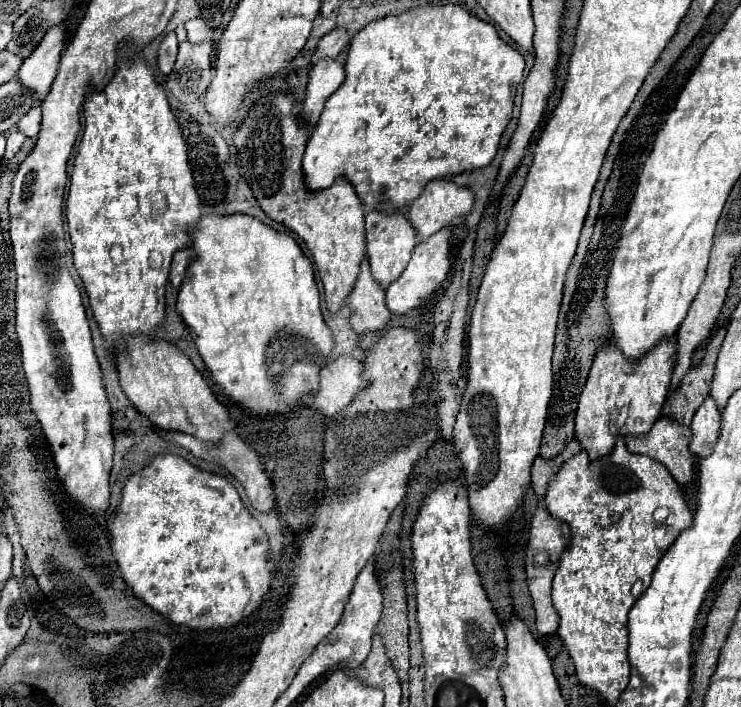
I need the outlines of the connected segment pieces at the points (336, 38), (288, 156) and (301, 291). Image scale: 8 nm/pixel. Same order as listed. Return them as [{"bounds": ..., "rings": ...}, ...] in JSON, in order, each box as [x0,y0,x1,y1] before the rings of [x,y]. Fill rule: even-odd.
[{"bounds":[312,29,348,65],"rings":[[[334,29],[330,31],[328,35],[324,35],[314,51],[314,57],[312,57],[312,65],[318,63],[320,59],[334,59],[344,47],[348,45],[348,35],[346,35],[346,29]]]},{"bounds":[234,95,366,313],"rings":[[[260,95],[248,113],[248,119],[234,135],[238,165],[264,213],[272,221],[292,229],[306,243],[324,285],[326,309],[336,313],[346,303],[348,293],[352,293],[360,263],[366,257],[364,211],[354,187],[344,177],[336,179],[332,187],[320,193],[306,191],[302,177],[302,155],[310,135],[292,109],[292,95]]]},{"bounds":[176,213,334,417],"rings":[[[208,213],[204,215],[198,225],[192,229],[190,233],[192,239],[192,249],[198,253],[198,259],[192,261],[190,265],[190,271],[186,273],[186,279],[180,287],[180,293],[178,293],[178,303],[176,303],[176,309],[178,313],[182,315],[186,327],[190,329],[190,335],[192,335],[192,341],[196,343],[196,349],[206,365],[206,369],[210,371],[212,375],[212,381],[214,385],[230,399],[234,401],[238,407],[244,407],[248,415],[252,417],[280,417],[284,413],[288,413],[290,409],[294,409],[296,405],[302,405],[302,397],[310,395],[310,393],[316,393],[318,391],[318,373],[322,369],[322,365],[328,361],[328,355],[332,353],[334,349],[334,337],[332,337],[332,331],[328,329],[328,325],[324,323],[322,319],[322,311],[320,311],[320,293],[318,293],[318,287],[316,287],[316,281],[312,285],[312,263],[310,259],[302,253],[302,249],[298,247],[298,243],[286,235],[286,233],[278,233],[274,231],[272,227],[264,225],[260,219],[254,219],[254,217],[248,217],[248,215],[216,215],[216,213]]]}]

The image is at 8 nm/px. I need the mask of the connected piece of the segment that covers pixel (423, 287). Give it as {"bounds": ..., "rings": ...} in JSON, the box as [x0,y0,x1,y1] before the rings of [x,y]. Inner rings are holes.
{"bounds":[386,227,454,315],"rings":[[[444,227],[436,235],[432,235],[426,243],[418,243],[414,247],[414,253],[412,253],[412,259],[410,259],[406,271],[400,275],[398,281],[394,281],[386,289],[386,303],[388,303],[390,313],[402,315],[410,309],[422,307],[436,293],[436,289],[446,281],[446,277],[454,265],[450,237],[452,237],[452,227]]]}

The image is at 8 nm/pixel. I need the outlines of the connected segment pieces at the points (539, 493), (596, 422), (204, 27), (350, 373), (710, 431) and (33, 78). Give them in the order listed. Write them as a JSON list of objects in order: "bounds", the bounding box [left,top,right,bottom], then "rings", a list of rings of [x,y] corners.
[{"bounds":[532,439,580,501],"rings":[[[576,439],[572,443],[568,443],[566,449],[558,457],[554,457],[554,459],[542,459],[542,457],[538,457],[534,461],[534,465],[532,465],[532,489],[534,489],[534,493],[536,493],[536,497],[540,501],[544,501],[548,483],[558,473],[558,467],[562,467],[574,453],[580,453],[580,445],[578,445]]]},{"bounds":[574,339,676,461],"rings":[[[676,339],[660,341],[642,359],[628,361],[618,349],[608,343],[596,355],[588,381],[578,401],[576,409],[576,431],[574,437],[580,441],[582,449],[588,453],[590,461],[612,453],[616,439],[624,435],[642,437],[662,415],[662,405],[668,397],[668,387],[674,369],[674,343]]]},{"bounds":[185,19,212,41],"rings":[[[192,19],[185,23],[189,41],[206,41],[212,37],[212,29],[208,27],[208,23],[204,19]]]},{"bounds":[306,355,370,417],"rings":[[[350,355],[326,363],[322,369],[322,389],[306,397],[306,405],[328,417],[338,415],[362,389],[366,389],[366,385],[370,385],[362,371],[364,363]]]},{"bounds":[690,397,722,457],"rings":[[[708,397],[692,419],[690,451],[698,457],[706,457],[718,441],[720,425],[722,425],[722,413],[718,409],[718,403],[712,397]]]},{"bounds":[18,25,66,101],"rings":[[[56,25],[56,29],[50,29],[50,33],[42,37],[40,45],[34,49],[34,53],[28,59],[24,59],[18,71],[20,83],[28,87],[32,95],[40,101],[46,97],[56,77],[54,69],[58,71],[64,41],[66,41],[66,29],[62,25]]]}]

